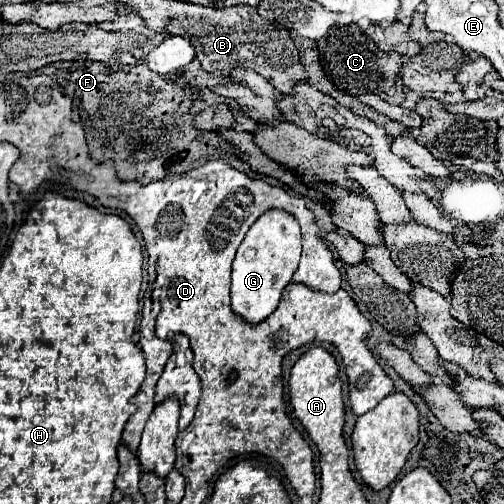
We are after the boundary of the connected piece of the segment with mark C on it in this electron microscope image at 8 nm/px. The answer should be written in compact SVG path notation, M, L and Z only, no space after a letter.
M357 24L333 28L329 34L329 40L317 40L315 46L317 46L317 50L321 50L319 62L321 62L327 78L335 84L335 88L339 88L351 96L373 92L373 94L385 98L387 102L397 104L395 84L399 84L399 88L401 88L399 72L401 72L403 60L407 56L401 56L401 52L381 50L373 40L369 40L369 34L365 30L361 30Z

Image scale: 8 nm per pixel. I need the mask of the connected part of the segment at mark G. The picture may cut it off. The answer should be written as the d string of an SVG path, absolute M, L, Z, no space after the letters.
M265 212L247 232L233 260L231 282L231 308L249 324L259 324L275 312L283 288L291 282L301 256L301 230L297 220L283 212Z

